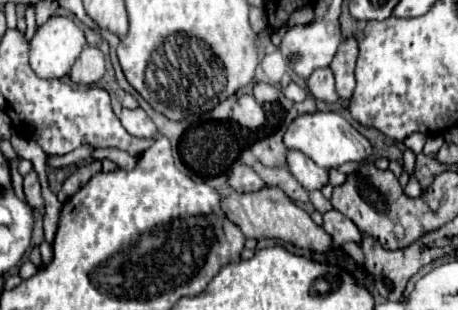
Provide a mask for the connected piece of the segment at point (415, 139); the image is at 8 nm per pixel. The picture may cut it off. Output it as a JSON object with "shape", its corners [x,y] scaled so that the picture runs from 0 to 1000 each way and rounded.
{"shape":[[[897,432],[893,445],[880,452],[880,465],[884,465],[889,477],[897,477],[906,497],[915,497],[915,490],[924,484],[924,471],[928,471],[928,439],[924,439],[924,432]]]}

